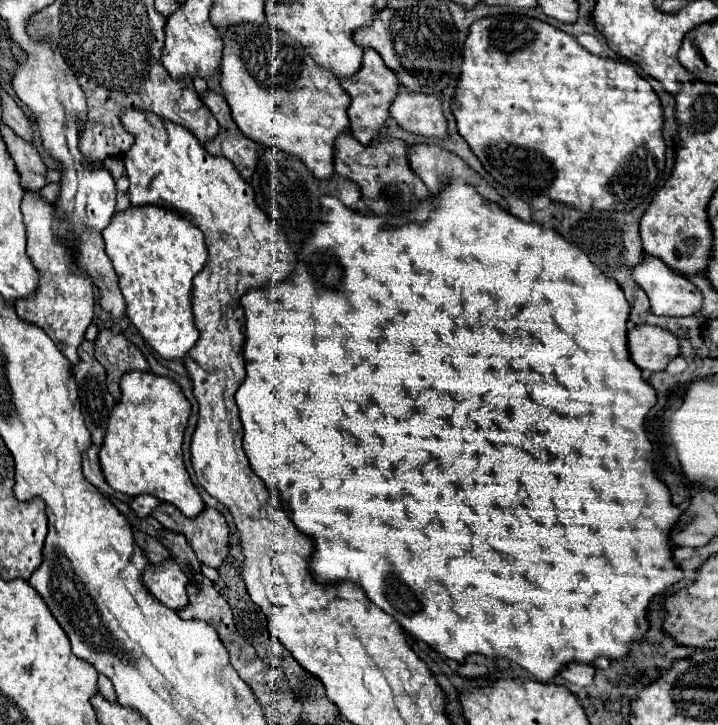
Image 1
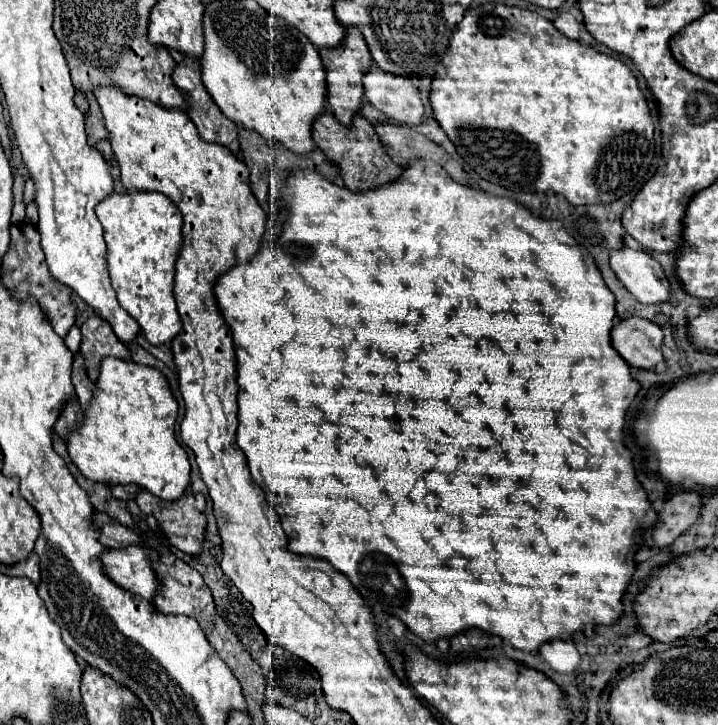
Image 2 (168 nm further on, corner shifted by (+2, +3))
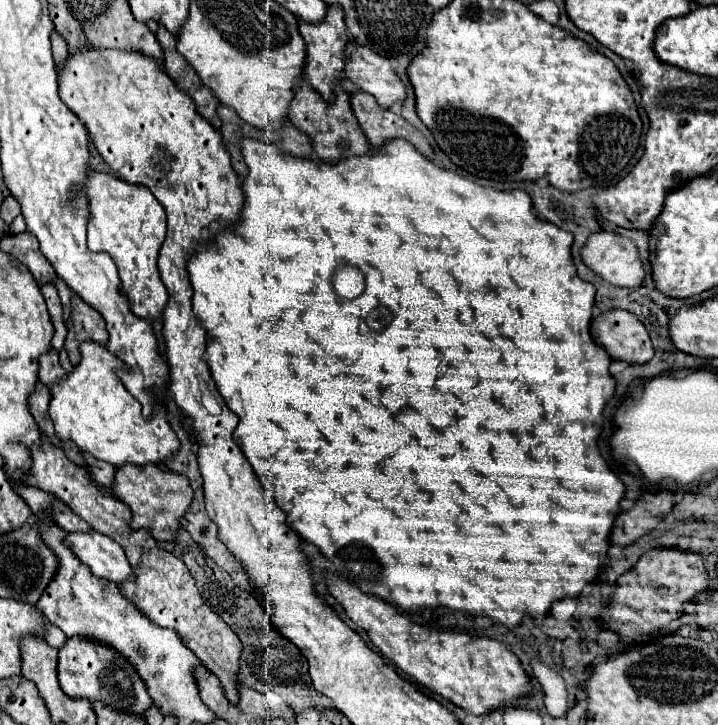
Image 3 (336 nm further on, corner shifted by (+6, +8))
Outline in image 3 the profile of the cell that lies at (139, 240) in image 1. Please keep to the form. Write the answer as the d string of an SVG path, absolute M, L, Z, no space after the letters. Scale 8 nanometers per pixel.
M92 172L88 182L90 250L108 252L118 266L122 288L128 296L130 310L140 318L158 318L168 304L168 290L158 272L158 254L166 236L166 212L156 196L140 186L120 180L112 174Z

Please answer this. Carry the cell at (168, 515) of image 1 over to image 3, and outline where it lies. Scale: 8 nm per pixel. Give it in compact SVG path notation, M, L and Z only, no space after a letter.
M146 464L146 466L124 466L116 470L114 492L122 498L132 510L132 528L148 530L158 542L174 542L180 530L180 520L190 510L194 492L186 476L164 472L164 468Z

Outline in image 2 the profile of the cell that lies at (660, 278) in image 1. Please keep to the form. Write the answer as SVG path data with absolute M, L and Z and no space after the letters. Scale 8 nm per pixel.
M622 247L612 251L610 269L640 303L662 303L670 299L670 283L660 263L644 249Z

